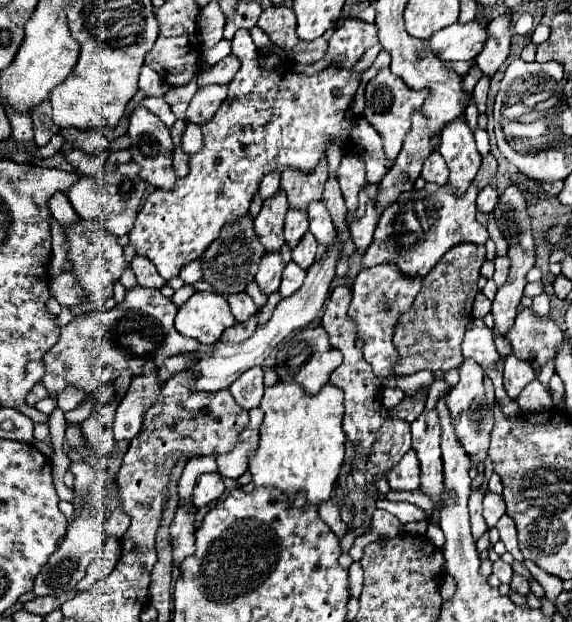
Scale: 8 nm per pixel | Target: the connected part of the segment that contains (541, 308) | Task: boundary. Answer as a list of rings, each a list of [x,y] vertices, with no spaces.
[[[540,294],[536,298],[532,298],[532,314],[536,314],[538,318],[546,318],[550,314],[550,300],[548,294]]]

